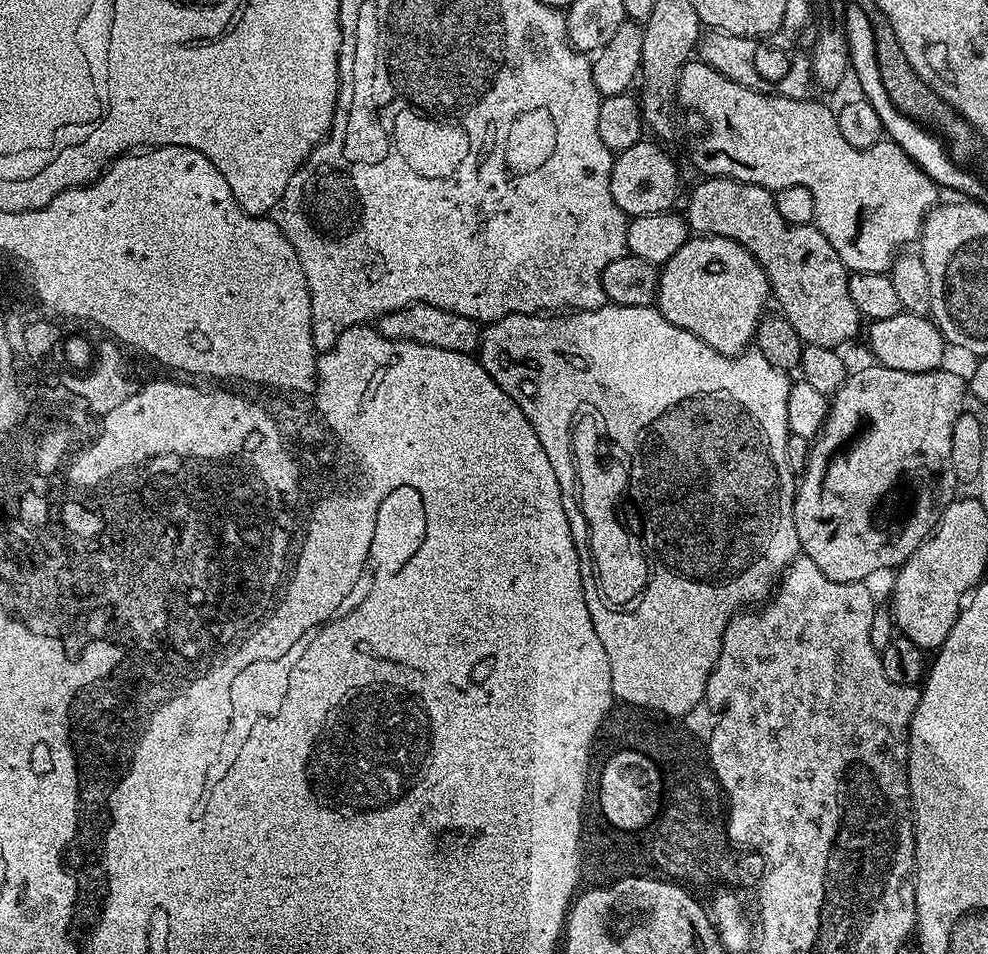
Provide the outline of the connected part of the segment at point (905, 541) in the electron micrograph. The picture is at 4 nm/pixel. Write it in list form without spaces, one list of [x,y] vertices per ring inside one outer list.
[[[871,366],[872,368],[860,368],[853,371],[844,380],[844,385],[836,391],[835,396],[831,397],[828,405],[828,416],[824,419],[824,426],[820,429],[819,436],[816,437],[814,443],[811,445],[808,454],[808,464],[803,472],[799,473],[798,483],[796,486],[796,497],[794,498],[794,524],[798,530],[798,542],[800,543],[800,550],[803,555],[810,558],[810,562],[814,562],[814,566],[818,566],[818,570],[822,570],[822,574],[826,574],[826,578],[830,578],[834,582],[864,582],[872,576],[875,572],[884,572],[887,568],[891,570],[899,569],[900,565],[910,558],[910,554],[914,554],[914,550],[918,550],[918,546],[922,543],[932,531],[936,528],[936,523],[940,520],[940,515],[946,510],[946,506],[957,495],[956,487],[958,481],[952,463],[950,462],[950,434],[954,434],[954,422],[958,422],[961,412],[965,411],[966,404],[966,380],[965,377],[960,377],[956,372],[944,372],[945,370],[937,370],[934,372],[907,372],[906,370],[890,370],[889,368],[881,368],[879,366]]]

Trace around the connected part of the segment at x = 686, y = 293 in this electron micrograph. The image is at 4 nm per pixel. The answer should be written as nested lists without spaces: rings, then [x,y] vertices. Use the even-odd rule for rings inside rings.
[[[696,234],[689,238],[682,246],[678,246],[678,251],[659,269],[659,280],[657,282],[654,304],[655,307],[660,309],[662,318],[666,318],[666,322],[670,322],[679,328],[685,328],[690,334],[694,334],[699,340],[706,342],[706,346],[718,350],[718,354],[722,354],[723,356],[738,356],[755,341],[756,326],[765,315],[766,309],[764,309],[764,303],[766,303],[767,300],[770,300],[770,289],[768,287],[768,279],[764,273],[764,267],[757,262],[754,258],[754,254],[750,254],[750,250],[746,246],[742,246],[730,238],[722,238],[721,236],[711,234]]]

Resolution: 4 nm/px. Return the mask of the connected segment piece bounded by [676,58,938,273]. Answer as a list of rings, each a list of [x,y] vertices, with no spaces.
[[[693,58],[680,70],[676,100],[681,109],[693,108],[704,119],[704,124],[708,127],[708,133],[697,142],[696,149],[692,152],[692,160],[704,171],[703,175],[708,178],[725,176],[731,180],[741,180],[747,184],[757,184],[763,188],[773,190],[779,190],[786,186],[806,186],[806,190],[810,190],[810,194],[814,198],[814,227],[824,235],[826,242],[830,242],[830,246],[834,246],[838,258],[842,258],[842,262],[847,266],[849,273],[887,273],[891,269],[892,261],[896,259],[898,253],[901,250],[907,249],[904,248],[907,244],[915,245],[919,241],[920,231],[924,229],[924,219],[928,217],[928,213],[933,208],[937,207],[938,199],[936,200],[936,192],[938,193],[938,186],[909,158],[906,150],[902,150],[902,146],[898,146],[893,140],[887,138],[878,141],[877,144],[869,148],[850,146],[850,142],[846,142],[846,138],[842,138],[842,130],[836,121],[836,112],[833,109],[828,109],[824,104],[819,104],[816,98],[795,100],[794,98],[773,94],[771,91],[755,92],[752,88],[742,86],[738,82],[718,74],[718,70],[714,70],[708,64],[705,64],[703,60]]]

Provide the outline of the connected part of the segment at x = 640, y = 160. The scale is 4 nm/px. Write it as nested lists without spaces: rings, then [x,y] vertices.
[[[645,138],[613,159],[610,194],[629,218],[667,212],[676,200],[676,191],[680,188],[680,172],[671,154],[659,146],[664,147],[655,139]]]

